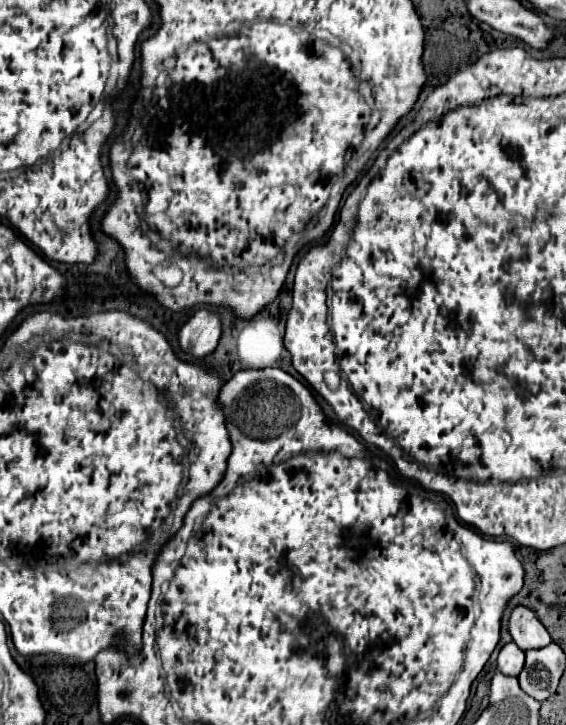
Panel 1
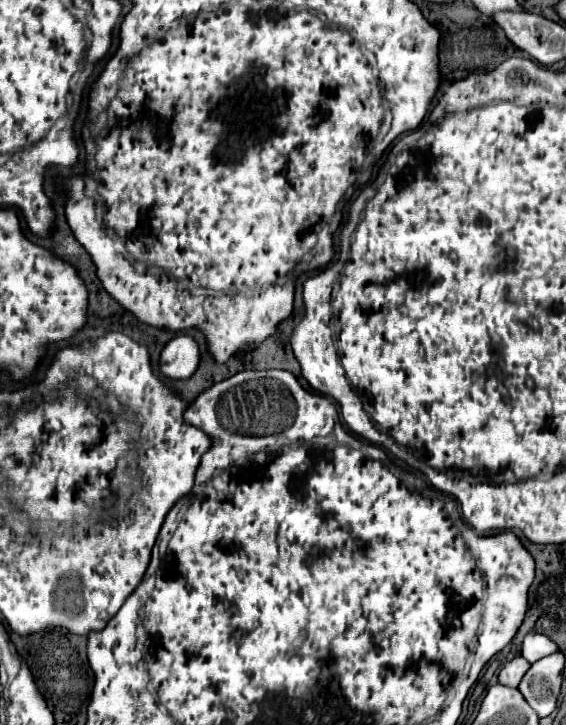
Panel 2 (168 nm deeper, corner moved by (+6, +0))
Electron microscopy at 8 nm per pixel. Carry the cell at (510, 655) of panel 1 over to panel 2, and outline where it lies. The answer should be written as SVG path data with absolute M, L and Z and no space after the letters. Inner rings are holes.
M514 657L510 663L506 663L498 675L500 683L506 687L518 687L522 677L526 675L526 671L530 669L530 663L524 657Z

